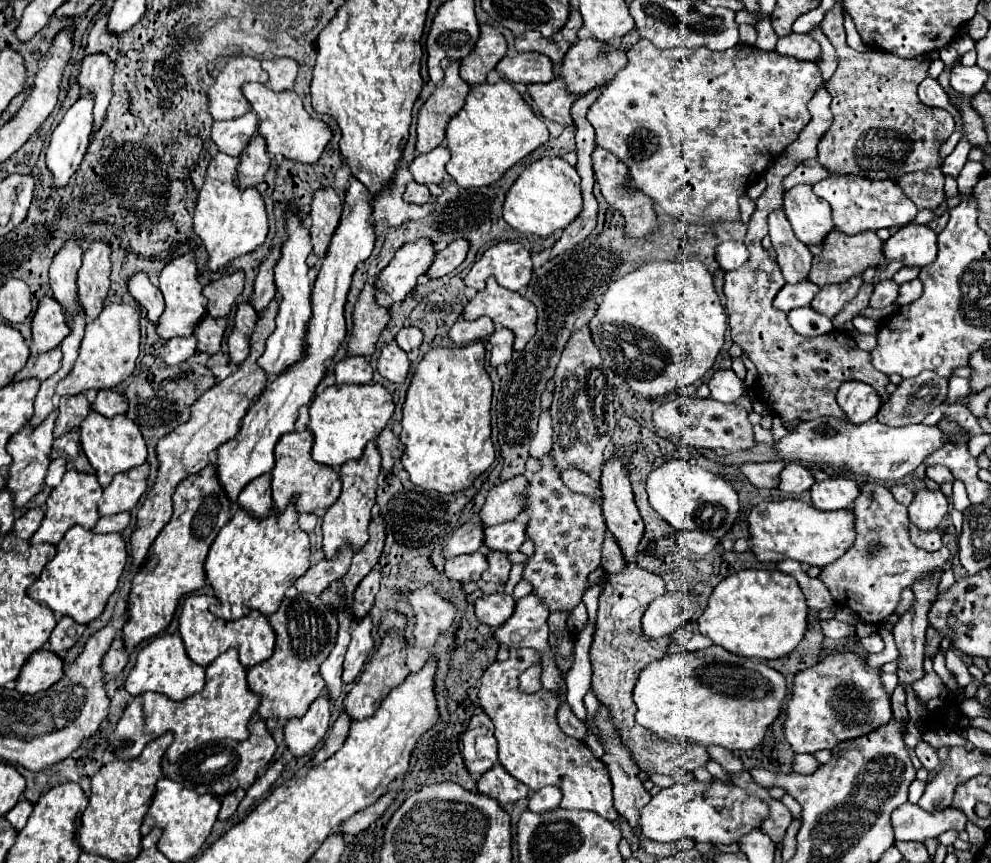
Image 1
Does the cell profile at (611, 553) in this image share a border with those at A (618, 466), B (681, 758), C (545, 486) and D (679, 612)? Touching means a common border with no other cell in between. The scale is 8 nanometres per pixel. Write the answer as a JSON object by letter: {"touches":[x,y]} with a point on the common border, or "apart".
{"A":{"touches":[619,547]},"B":{"touches":[617,572]},"C":{"touches":[602,548]},"D":"apart"}

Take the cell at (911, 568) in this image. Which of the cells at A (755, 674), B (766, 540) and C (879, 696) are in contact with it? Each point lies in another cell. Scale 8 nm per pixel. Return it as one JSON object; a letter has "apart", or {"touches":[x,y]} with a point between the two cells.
{"A":"apart","B":{"touches":[852,541]},"C":"apart"}

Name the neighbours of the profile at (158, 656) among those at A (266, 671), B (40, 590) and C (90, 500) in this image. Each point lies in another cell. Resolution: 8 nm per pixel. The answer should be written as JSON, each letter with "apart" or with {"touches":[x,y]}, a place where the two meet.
{"A":"apart","B":"apart","C":"apart"}

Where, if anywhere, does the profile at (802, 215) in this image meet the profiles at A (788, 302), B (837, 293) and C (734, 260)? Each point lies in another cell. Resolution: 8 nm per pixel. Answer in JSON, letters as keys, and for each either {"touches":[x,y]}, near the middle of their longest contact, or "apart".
{"A":"apart","B":"apart","C":"apart"}

